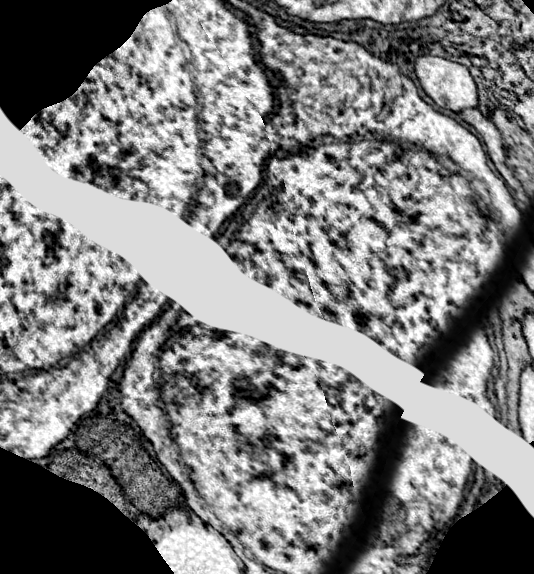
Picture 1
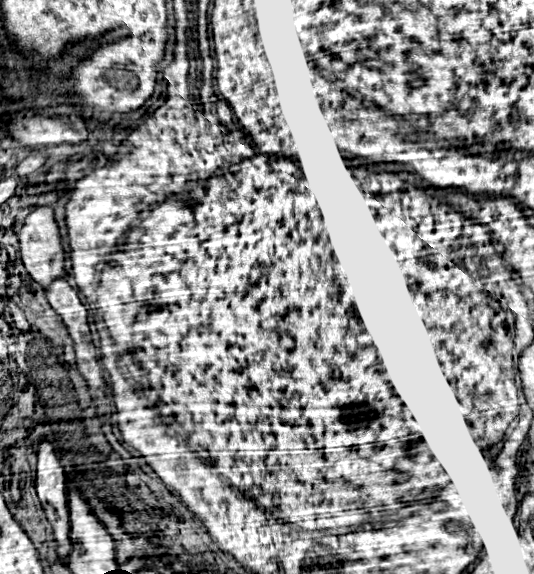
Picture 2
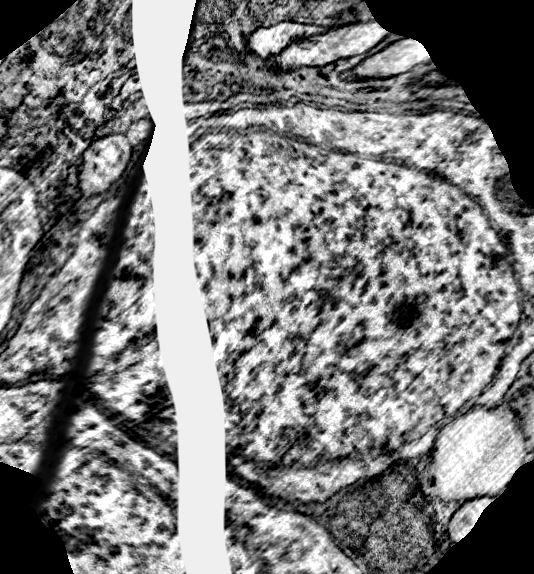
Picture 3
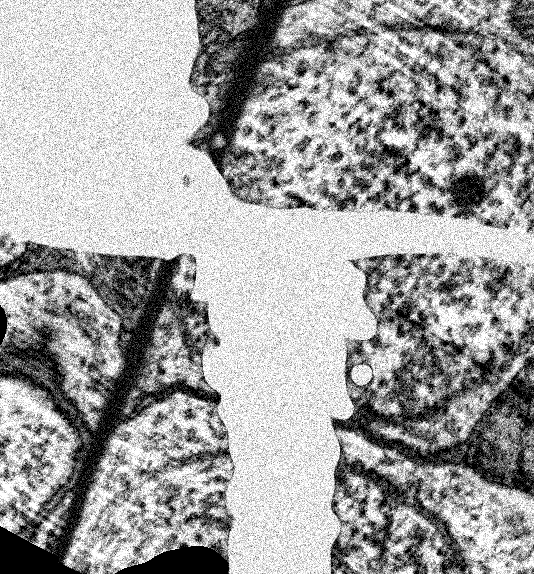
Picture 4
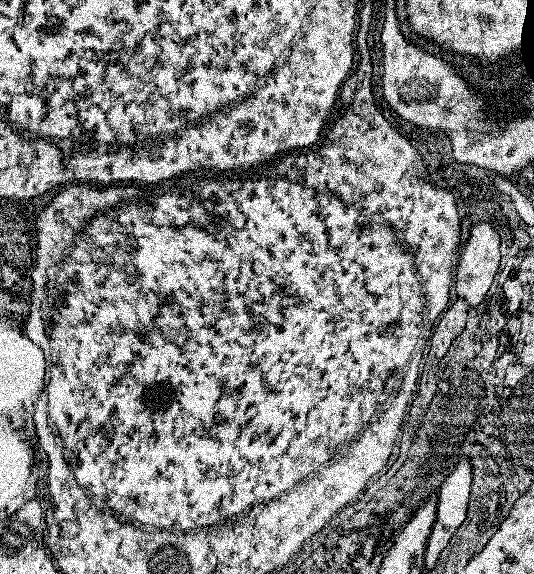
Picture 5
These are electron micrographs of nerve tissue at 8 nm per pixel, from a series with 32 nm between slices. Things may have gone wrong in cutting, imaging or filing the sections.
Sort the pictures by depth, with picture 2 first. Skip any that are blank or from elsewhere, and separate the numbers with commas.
2, 5, 4, 3, 1

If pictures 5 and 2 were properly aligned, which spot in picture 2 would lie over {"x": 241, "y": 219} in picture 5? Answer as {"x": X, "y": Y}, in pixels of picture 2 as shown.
{"x": 296, "y": 194}

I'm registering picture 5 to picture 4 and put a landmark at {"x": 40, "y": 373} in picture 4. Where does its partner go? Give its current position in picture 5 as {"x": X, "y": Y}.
{"x": 483, "y": 63}

